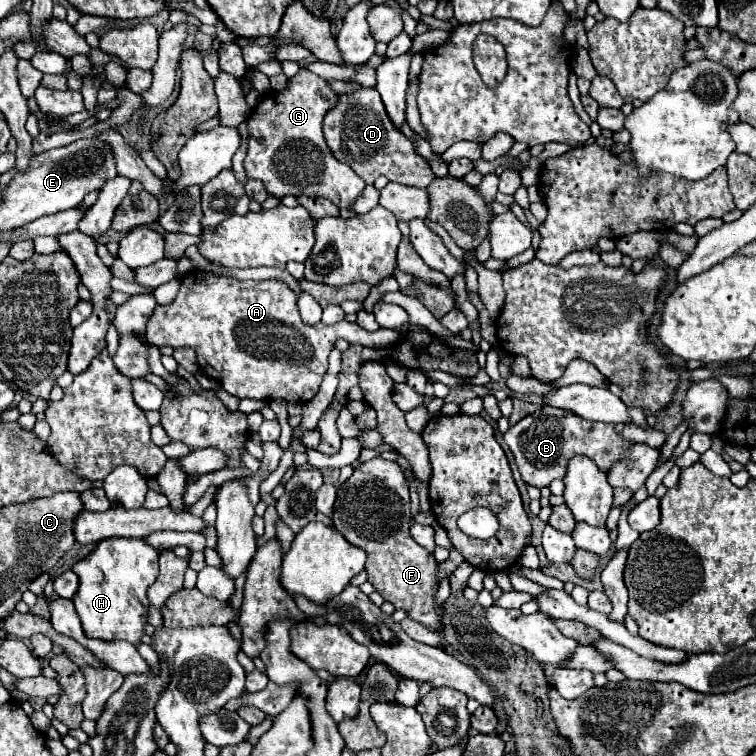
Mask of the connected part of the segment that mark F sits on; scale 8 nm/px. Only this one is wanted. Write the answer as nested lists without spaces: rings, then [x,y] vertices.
[[[373,458],[351,474],[337,490],[337,500],[333,508],[333,526],[347,538],[353,546],[367,552],[367,580],[395,608],[407,612],[409,618],[421,622],[429,630],[439,630],[443,626],[443,606],[437,606],[435,596],[439,590],[437,582],[437,560],[409,534],[411,524],[411,500],[409,482],[397,462],[387,462],[383,458]]]

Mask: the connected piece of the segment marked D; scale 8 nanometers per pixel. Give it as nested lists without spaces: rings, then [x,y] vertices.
[[[363,88],[353,94],[343,94],[337,108],[333,108],[323,122],[325,140],[339,162],[349,164],[367,184],[373,184],[379,176],[387,176],[389,182],[427,188],[435,178],[429,162],[421,158],[411,140],[393,124],[375,88]]]

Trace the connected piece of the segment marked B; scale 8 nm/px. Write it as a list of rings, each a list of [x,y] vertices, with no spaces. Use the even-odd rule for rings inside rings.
[[[543,410],[525,416],[515,426],[511,426],[505,432],[505,442],[509,444],[517,468],[527,484],[533,484],[537,488],[543,488],[551,484],[557,478],[565,476],[565,464],[575,454],[589,456],[599,468],[607,470],[615,462],[615,456],[627,448],[627,440],[623,440],[615,430],[613,424],[591,424],[589,420],[583,420],[575,414],[561,410],[551,410],[553,414],[541,414]]]

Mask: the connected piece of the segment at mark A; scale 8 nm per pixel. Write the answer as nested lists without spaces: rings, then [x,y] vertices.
[[[201,270],[181,278],[181,288],[171,304],[155,306],[147,322],[147,342],[155,346],[193,348],[203,374],[217,380],[237,398],[309,402],[327,372],[327,358],[339,338],[349,344],[389,348],[401,340],[397,330],[369,332],[357,322],[341,320],[333,326],[307,326],[299,320],[297,294],[281,280],[235,280]]]

